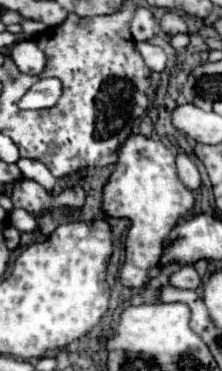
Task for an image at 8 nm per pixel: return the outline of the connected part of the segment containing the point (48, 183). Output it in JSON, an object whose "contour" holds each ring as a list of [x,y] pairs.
{"contour":[[[19,159],[17,163],[21,163],[21,173],[23,177],[29,177],[33,179],[35,183],[43,185],[45,191],[51,191],[55,187],[55,177],[51,175],[51,171],[39,163],[39,161],[33,161],[33,159]]]}

